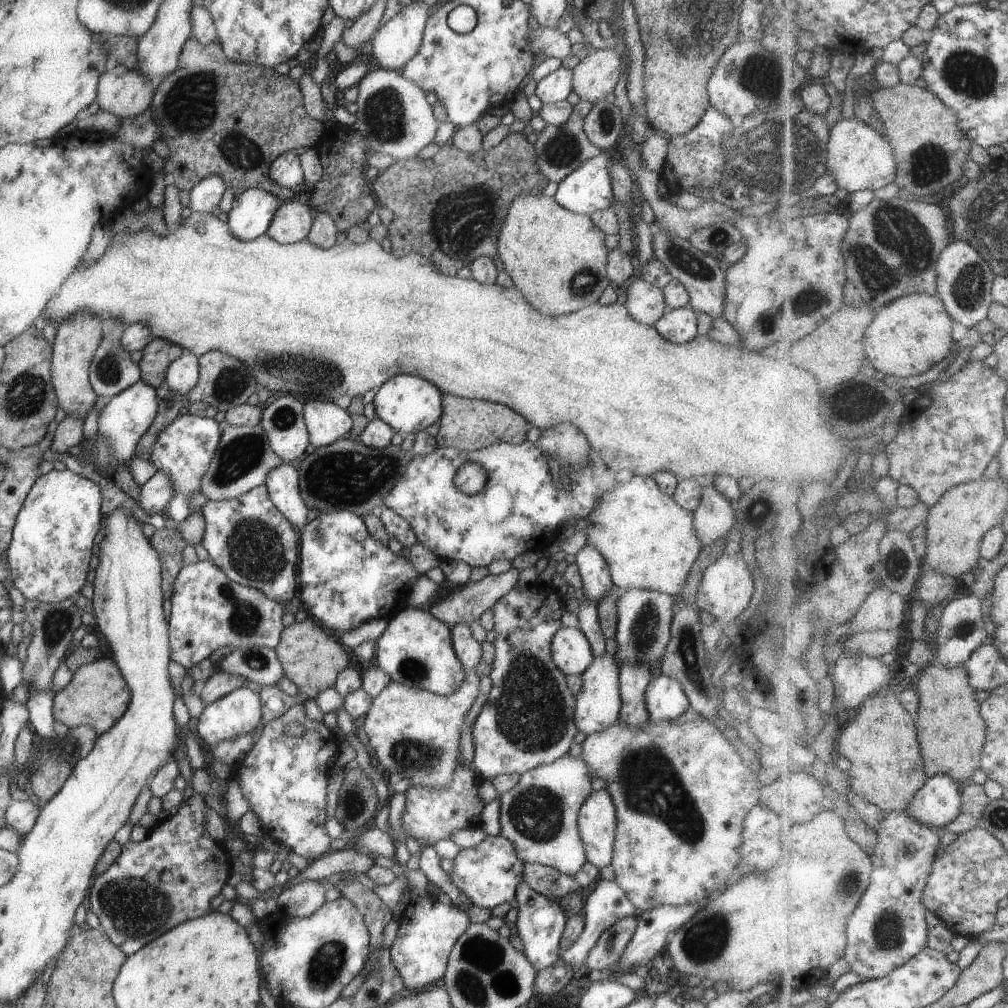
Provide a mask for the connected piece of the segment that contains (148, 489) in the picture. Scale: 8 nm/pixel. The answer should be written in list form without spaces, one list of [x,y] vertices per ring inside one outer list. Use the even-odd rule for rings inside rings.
[[[161,469],[140,486],[139,509],[145,512],[163,514],[170,498],[173,496],[174,488],[172,480],[167,473]]]

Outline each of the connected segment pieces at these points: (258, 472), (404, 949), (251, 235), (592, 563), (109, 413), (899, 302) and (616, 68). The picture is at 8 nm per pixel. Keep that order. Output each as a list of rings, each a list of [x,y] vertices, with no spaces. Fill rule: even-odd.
[[[258,424],[252,427],[228,425],[220,433],[211,460],[199,479],[199,491],[207,501],[235,498],[253,487],[264,484],[267,472],[281,463],[282,460],[270,449],[264,430]]]
[[[427,894],[407,902],[397,921],[398,929],[388,948],[391,962],[402,978],[403,986],[417,992],[441,980],[451,947],[469,926],[469,917],[466,910],[453,904],[442,904],[433,894]]]
[[[259,187],[236,192],[226,212],[229,232],[242,241],[250,241],[266,232],[281,201]]]
[[[589,545],[576,554],[575,564],[580,574],[585,598],[597,604],[613,586],[605,559]]]
[[[139,379],[135,384],[113,395],[108,401],[99,412],[97,432],[106,438],[110,453],[120,464],[127,464],[134,454],[135,443],[155,418],[159,398],[151,385]]]
[[[909,295],[897,299],[879,311],[873,326],[864,334],[866,358],[877,376],[919,376],[943,362],[951,352],[954,317],[939,296]]]
[[[593,50],[572,69],[572,91],[579,100],[590,103],[611,93],[621,74],[621,60],[615,50]]]

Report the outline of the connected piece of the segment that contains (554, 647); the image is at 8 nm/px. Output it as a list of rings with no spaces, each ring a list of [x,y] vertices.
[[[560,627],[550,640],[552,661],[564,675],[580,675],[593,660],[589,642],[577,627]]]

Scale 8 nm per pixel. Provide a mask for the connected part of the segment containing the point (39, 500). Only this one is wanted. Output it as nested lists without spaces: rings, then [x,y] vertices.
[[[66,468],[63,470],[51,469],[35,479],[14,518],[10,541],[4,554],[11,569],[14,587],[27,600],[42,603],[59,602],[85,588],[87,566],[89,566],[91,556],[96,553],[93,538],[100,530],[102,519],[102,514],[99,511],[100,506],[101,492],[99,492],[97,484]]]

